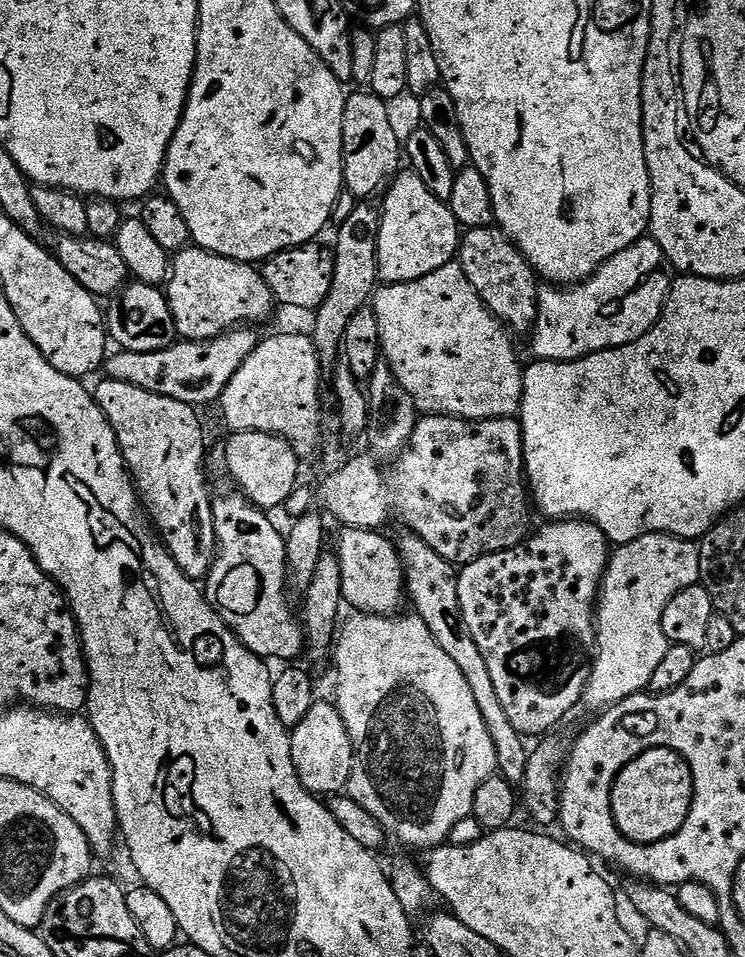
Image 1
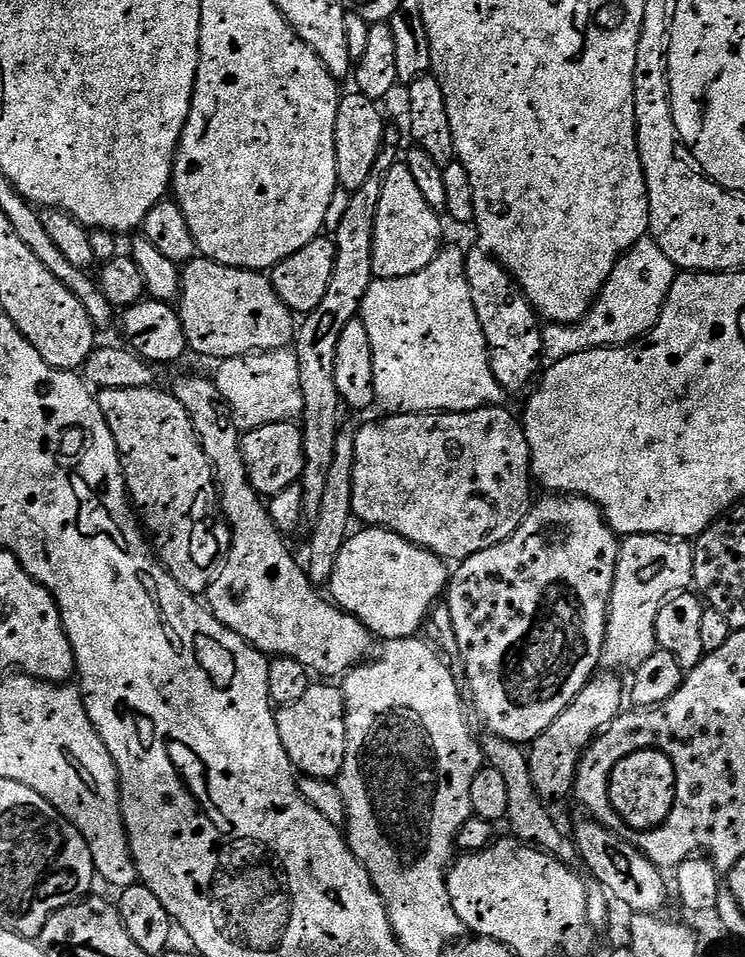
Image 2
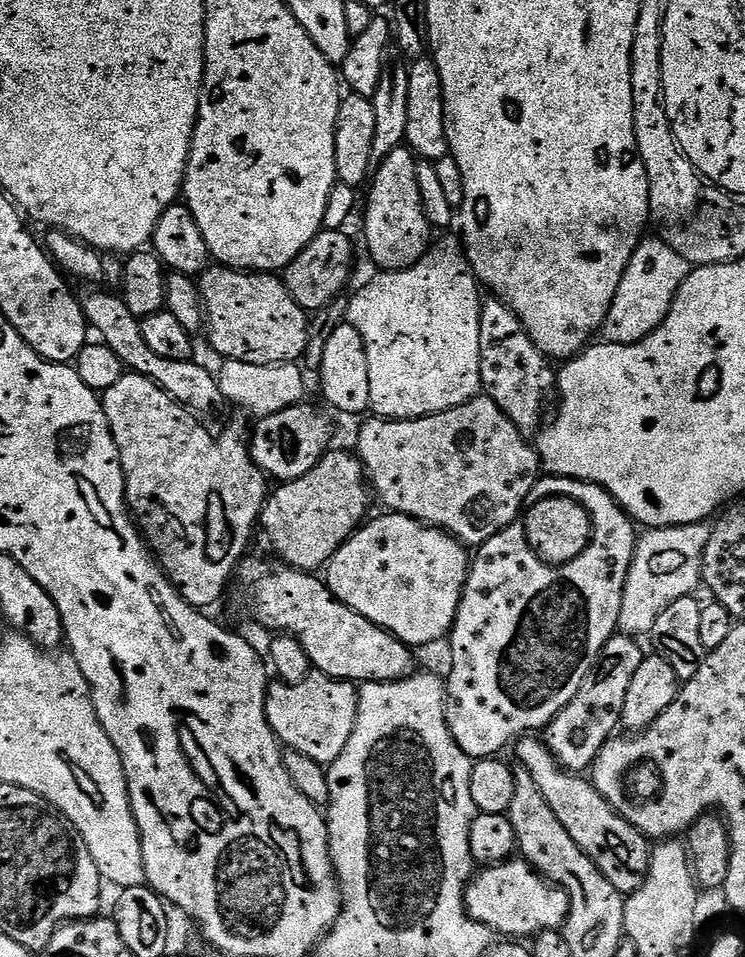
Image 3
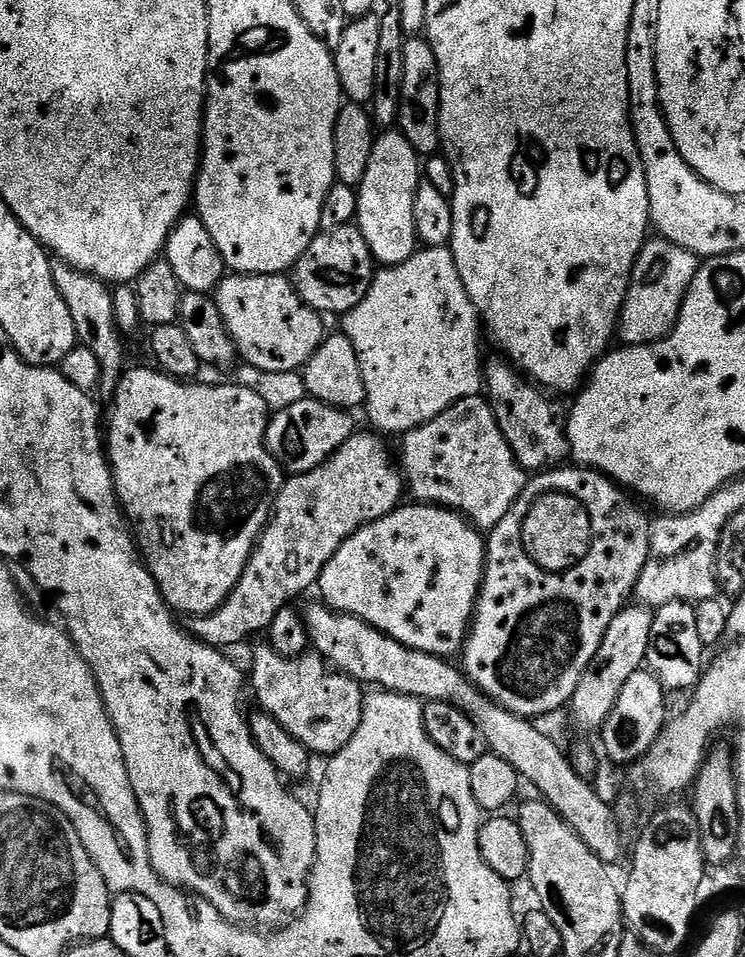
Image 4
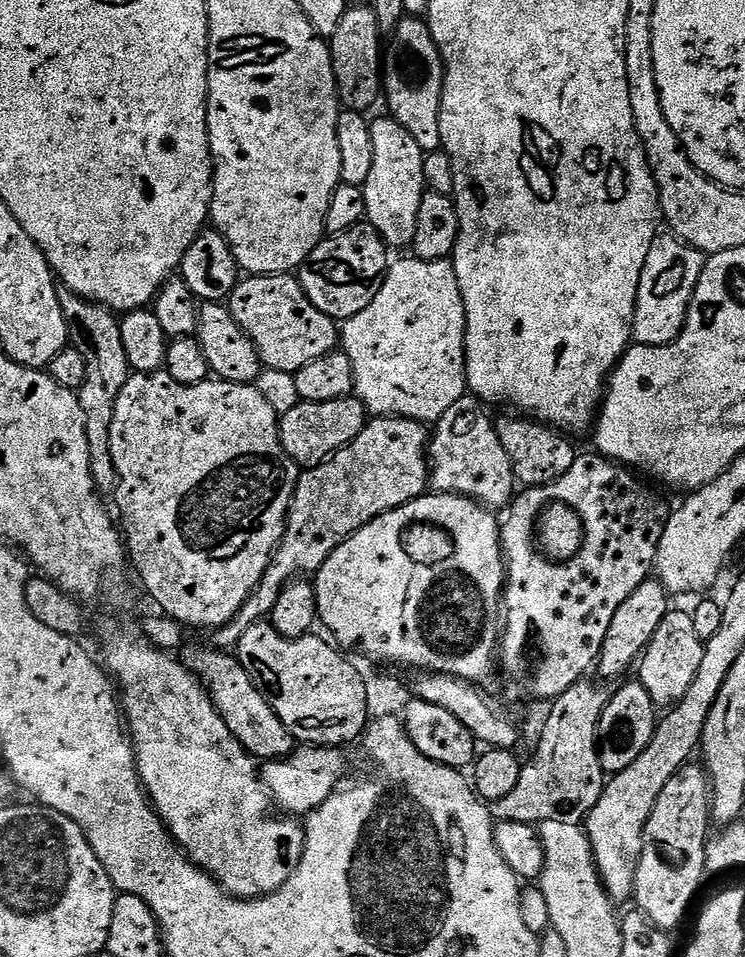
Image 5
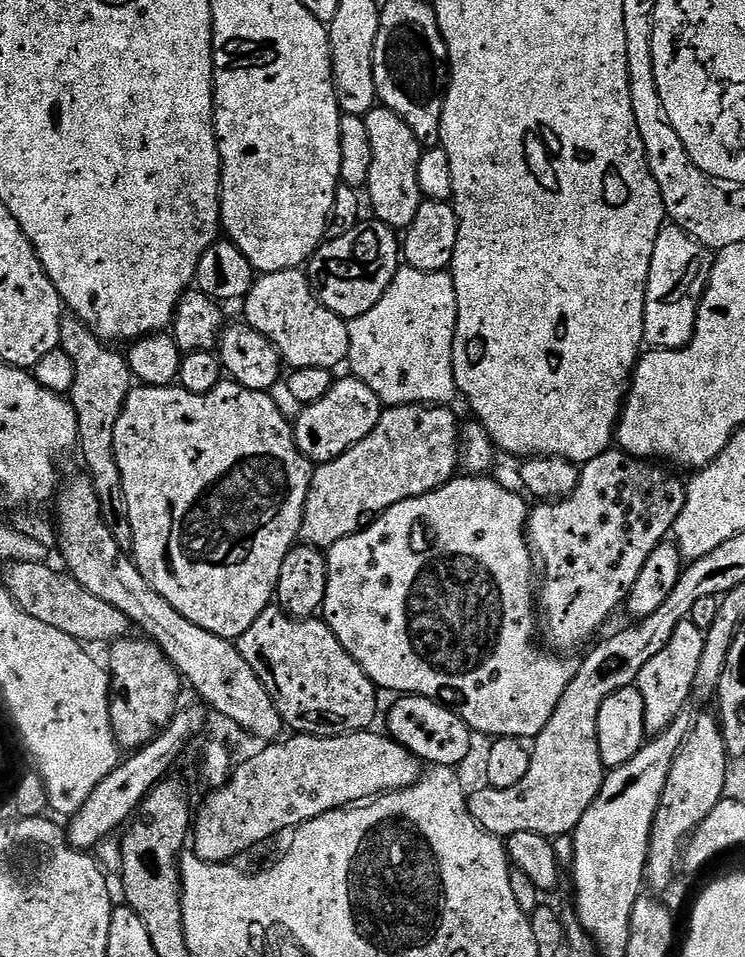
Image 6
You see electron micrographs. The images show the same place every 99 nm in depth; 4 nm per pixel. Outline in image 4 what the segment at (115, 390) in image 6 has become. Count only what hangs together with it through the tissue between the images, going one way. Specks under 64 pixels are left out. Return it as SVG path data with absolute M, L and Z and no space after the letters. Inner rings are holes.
M52 260L52 277L74 318L76 339L83 347L93 351L104 367L103 387L108 390L115 389L120 382L120 377L125 371L124 341L125 337L117 329L115 308L112 301L113 289L96 276L86 274L64 260Z

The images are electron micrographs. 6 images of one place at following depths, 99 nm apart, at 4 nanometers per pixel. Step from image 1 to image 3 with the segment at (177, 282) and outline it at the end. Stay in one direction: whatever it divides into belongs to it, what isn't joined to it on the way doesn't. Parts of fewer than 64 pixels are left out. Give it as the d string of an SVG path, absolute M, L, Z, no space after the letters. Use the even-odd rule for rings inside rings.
M212 266L199 277L198 296L206 313L208 340L220 358L278 366L297 363L303 357L310 316L294 302L279 275Z

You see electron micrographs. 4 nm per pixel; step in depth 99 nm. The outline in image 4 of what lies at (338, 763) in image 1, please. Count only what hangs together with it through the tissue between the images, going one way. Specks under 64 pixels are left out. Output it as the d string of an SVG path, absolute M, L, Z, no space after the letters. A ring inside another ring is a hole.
M271 646L263 647L253 654L252 672L250 668L250 688L251 691L252 688L256 691L256 700L260 703L257 705L317 757L330 758L335 752L342 750L342 746L346 746L350 738L354 738L354 730L358 730L364 713L366 692L360 681L352 680L343 672L333 670L324 657L317 656L315 651L309 650L303 656L283 656Z

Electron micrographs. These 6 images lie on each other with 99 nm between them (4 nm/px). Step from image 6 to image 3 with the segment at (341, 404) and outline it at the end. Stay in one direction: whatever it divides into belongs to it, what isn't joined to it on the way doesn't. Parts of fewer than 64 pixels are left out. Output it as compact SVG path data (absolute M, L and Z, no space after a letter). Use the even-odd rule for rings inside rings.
M301 402L278 414L263 417L250 435L252 461L273 481L287 482L302 478L302 474L314 470L316 463L329 451L332 424L314 405L308 403Z

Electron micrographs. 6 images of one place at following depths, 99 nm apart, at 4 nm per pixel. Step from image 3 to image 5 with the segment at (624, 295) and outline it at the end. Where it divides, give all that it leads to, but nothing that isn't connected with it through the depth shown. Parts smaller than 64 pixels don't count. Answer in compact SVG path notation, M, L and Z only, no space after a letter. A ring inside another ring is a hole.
M657 235L650 246L650 254L646 254L646 266L638 282L636 313L632 323L632 339L636 344L661 348L663 344L679 338L688 317L692 295L698 286L698 278L704 269L705 253L691 248L675 235L667 235Z

